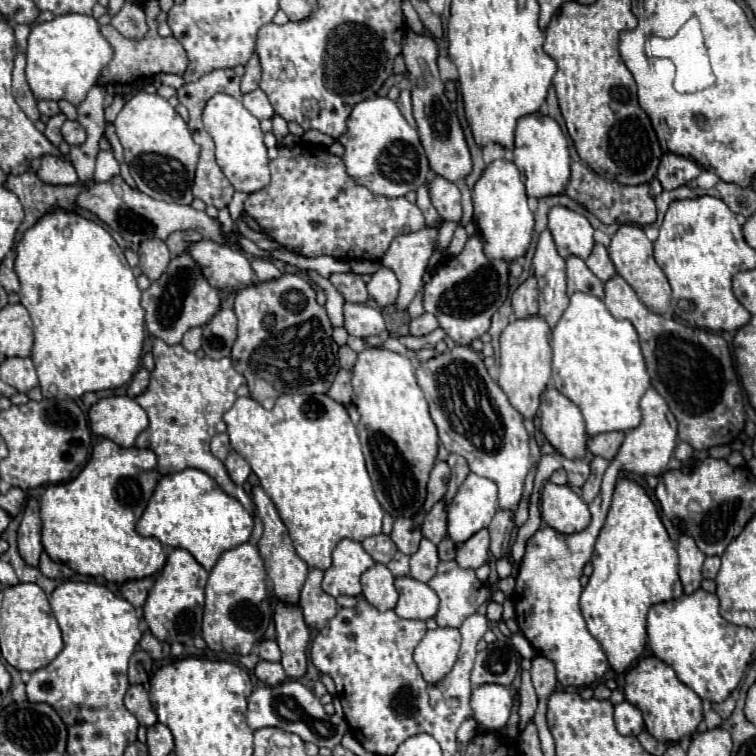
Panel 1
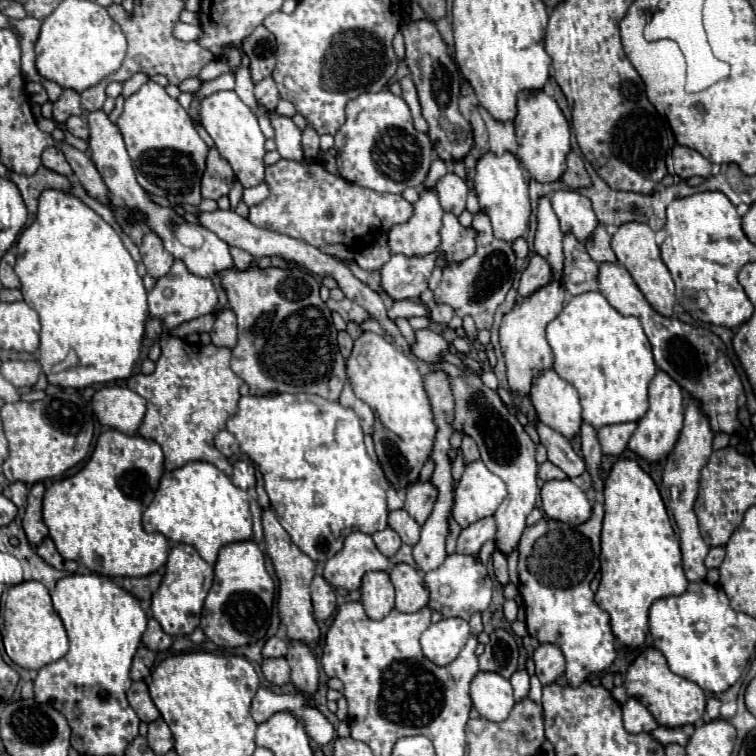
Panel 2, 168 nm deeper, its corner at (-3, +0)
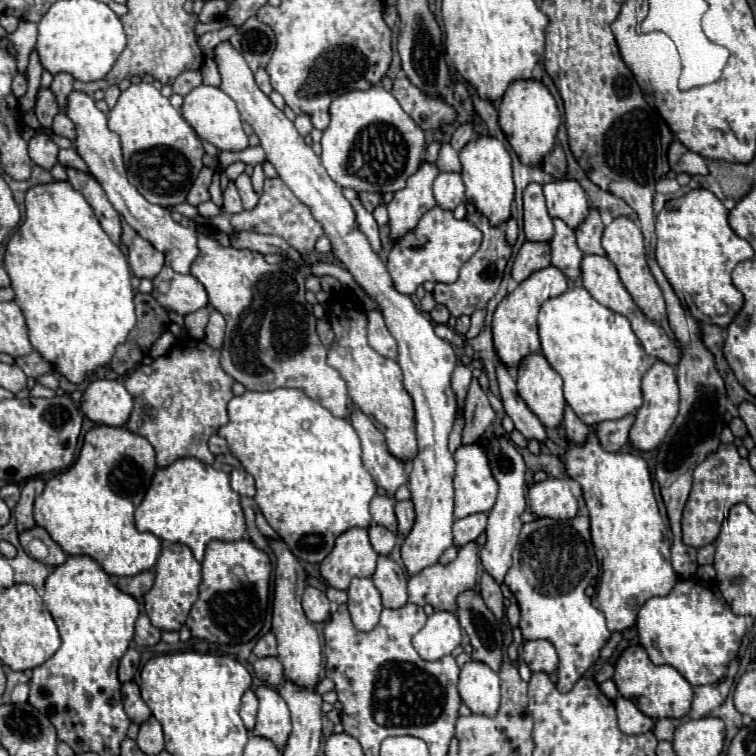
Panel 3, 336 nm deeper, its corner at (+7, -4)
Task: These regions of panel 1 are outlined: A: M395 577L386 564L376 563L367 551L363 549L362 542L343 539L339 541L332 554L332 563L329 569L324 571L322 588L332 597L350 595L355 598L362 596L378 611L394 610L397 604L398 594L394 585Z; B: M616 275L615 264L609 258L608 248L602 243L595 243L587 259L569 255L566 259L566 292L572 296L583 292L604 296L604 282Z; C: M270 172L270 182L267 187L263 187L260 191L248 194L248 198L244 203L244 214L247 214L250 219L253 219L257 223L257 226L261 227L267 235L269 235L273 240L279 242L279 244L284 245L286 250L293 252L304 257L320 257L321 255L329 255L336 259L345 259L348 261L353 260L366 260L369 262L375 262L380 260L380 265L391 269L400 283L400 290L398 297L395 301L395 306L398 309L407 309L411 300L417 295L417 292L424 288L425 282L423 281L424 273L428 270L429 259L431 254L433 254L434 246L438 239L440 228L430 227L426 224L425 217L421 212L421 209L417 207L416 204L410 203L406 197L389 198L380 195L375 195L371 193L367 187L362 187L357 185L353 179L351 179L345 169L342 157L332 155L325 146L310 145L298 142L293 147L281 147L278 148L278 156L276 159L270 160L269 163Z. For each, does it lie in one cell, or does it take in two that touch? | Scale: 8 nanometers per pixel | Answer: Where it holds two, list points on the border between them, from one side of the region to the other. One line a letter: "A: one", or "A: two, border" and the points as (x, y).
A: two, border (376, 564), (373, 564), (359, 578), (361, 594)
B: two, border (584, 259), (586, 266), (603, 282)
C: two, border (425, 223), (417, 230), (399, 234), (389, 244), (380, 259)

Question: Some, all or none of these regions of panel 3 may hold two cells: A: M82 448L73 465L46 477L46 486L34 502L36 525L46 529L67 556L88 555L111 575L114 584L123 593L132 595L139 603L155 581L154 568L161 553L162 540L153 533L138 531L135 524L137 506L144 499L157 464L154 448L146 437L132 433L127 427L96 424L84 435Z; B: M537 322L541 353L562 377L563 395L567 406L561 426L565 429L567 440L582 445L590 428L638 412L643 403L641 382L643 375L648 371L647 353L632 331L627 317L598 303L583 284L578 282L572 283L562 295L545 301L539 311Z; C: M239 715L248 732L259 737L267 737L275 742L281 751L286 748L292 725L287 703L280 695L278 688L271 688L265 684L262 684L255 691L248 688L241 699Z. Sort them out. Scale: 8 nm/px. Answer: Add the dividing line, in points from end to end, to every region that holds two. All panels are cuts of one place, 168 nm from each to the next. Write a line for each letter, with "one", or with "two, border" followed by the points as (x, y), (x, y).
A: two, border (153, 570), (143, 570), (136, 574), (123, 575), (116, 578)
B: two, border (567, 406), (578, 417), (589, 428)
C: two, border (255, 691), (254, 694), (258, 705), (255, 724), (251, 732)

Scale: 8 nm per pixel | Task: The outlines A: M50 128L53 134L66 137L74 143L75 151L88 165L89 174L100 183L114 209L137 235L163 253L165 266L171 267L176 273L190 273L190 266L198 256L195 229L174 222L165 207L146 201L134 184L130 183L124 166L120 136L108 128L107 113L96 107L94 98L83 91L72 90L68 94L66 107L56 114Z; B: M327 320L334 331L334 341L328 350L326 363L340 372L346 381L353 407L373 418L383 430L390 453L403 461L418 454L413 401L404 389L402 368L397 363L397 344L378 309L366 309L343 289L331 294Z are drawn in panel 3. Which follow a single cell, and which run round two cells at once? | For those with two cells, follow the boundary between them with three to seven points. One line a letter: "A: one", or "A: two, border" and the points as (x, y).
A: two, border (62, 109), (75, 128), (74, 142)
B: two, border (368, 309), (366, 312), (367, 342), (383, 356), (396, 360)

